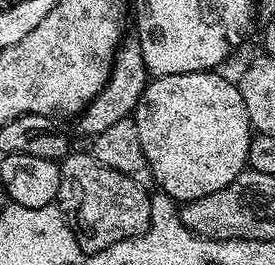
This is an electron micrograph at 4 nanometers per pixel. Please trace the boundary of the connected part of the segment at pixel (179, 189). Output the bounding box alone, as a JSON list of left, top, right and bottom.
[133,70,253,202]

